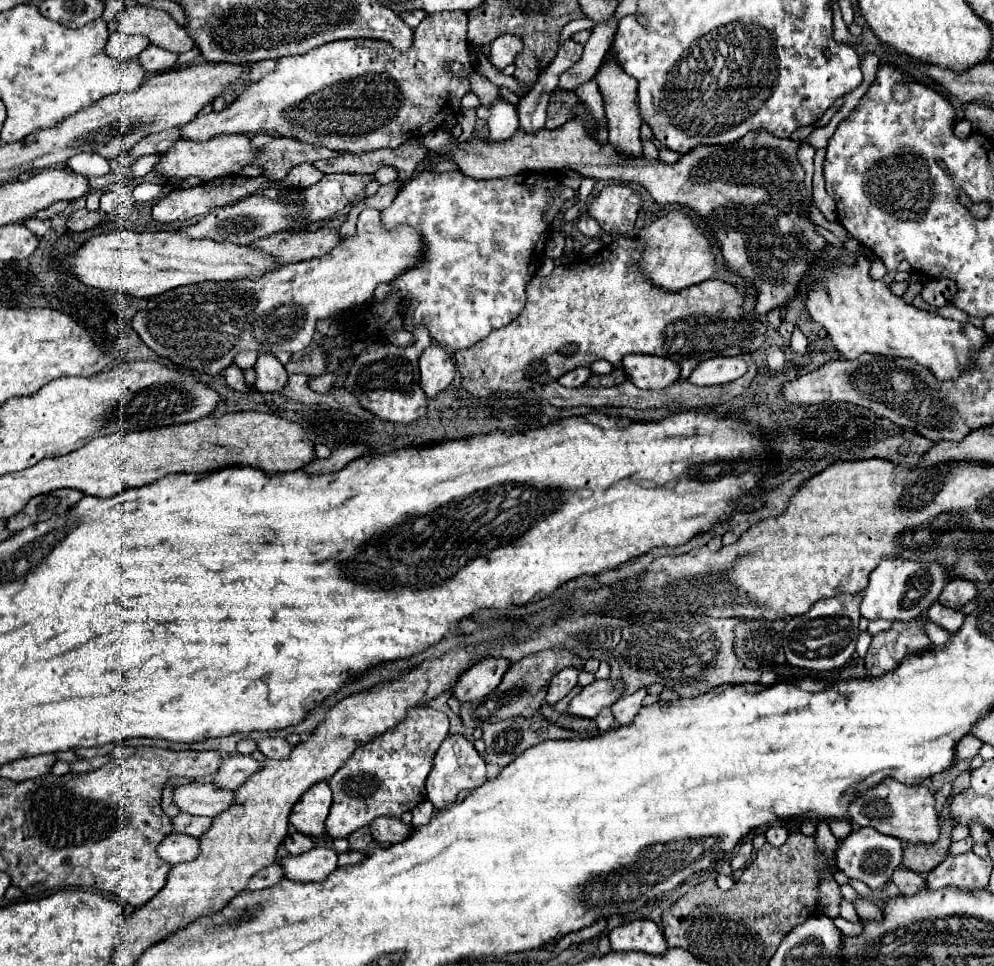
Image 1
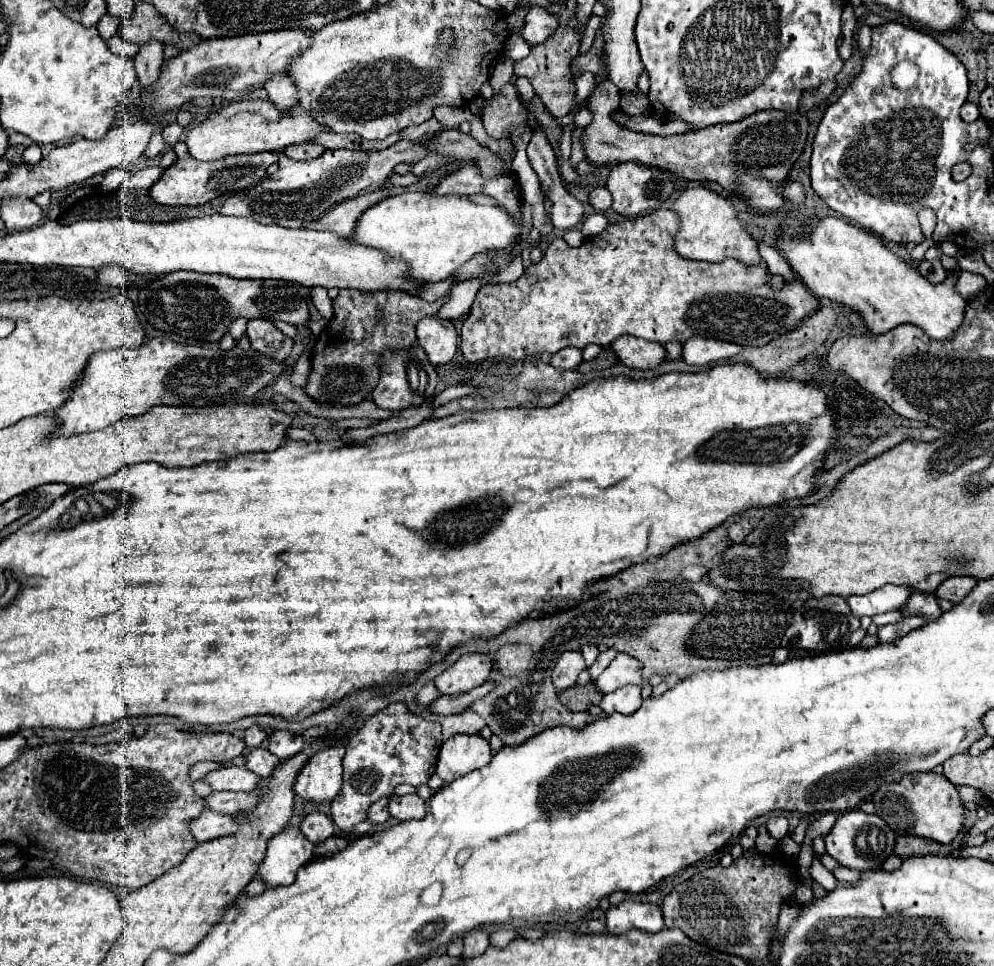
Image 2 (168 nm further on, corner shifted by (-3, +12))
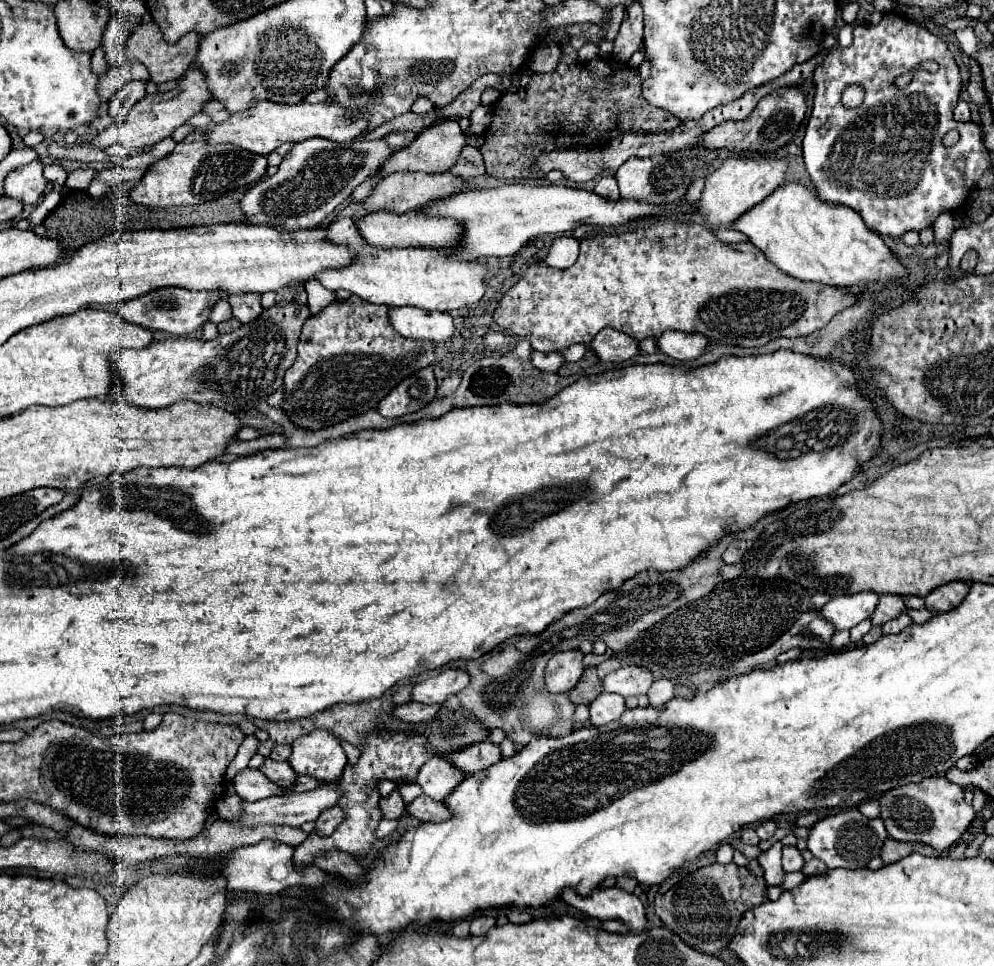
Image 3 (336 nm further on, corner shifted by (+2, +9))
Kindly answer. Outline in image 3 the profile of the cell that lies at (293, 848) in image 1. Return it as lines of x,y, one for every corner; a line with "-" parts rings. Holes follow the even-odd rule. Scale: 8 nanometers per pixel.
331,807
327,811
323,811
319,815
319,819
315,821
315,833
321,835
321,837
327,837
335,831
335,827
341,823
343,819
343,811
339,807

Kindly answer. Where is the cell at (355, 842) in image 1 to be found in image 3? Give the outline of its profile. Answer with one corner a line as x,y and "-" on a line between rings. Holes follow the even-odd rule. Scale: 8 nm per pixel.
397,791
389,793
387,797
381,797
379,801
379,809
383,811
383,819
399,819
403,815
405,803
401,799
401,795
-
399,805
401,805
401,813
399,813

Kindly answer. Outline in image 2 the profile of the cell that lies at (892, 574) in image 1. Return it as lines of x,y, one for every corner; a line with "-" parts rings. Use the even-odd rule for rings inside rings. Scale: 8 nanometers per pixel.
886,584
874,592
868,592
862,596
850,596
846,602
848,602
854,616
858,616
858,618
870,616
872,618
876,614
902,608
904,600
908,600
910,594
912,594
912,590
908,586

